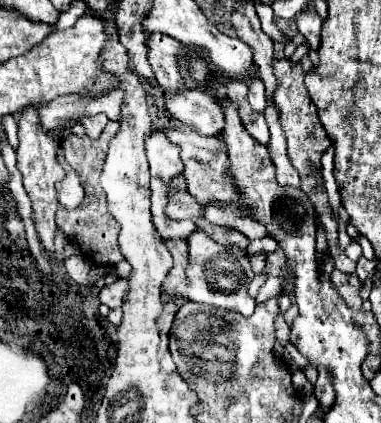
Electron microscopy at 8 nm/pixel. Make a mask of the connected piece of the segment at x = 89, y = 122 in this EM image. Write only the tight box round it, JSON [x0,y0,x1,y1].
[82,113,108,139]

